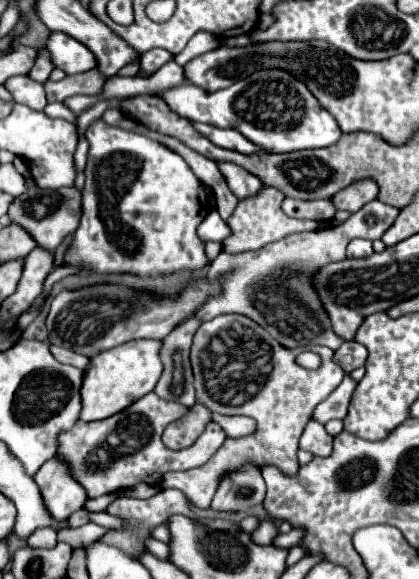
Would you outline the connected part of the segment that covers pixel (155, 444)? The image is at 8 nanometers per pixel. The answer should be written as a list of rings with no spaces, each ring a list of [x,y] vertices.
[[[151,392],[111,418],[99,422],[79,420],[69,432],[63,432],[59,436],[57,454],[69,460],[73,476],[83,484],[89,498],[99,498],[103,494],[111,494],[121,488],[133,488],[141,482],[149,486],[161,486],[165,472],[193,470],[203,466],[227,438],[223,428],[211,422],[193,446],[177,452],[169,450],[161,442],[161,434],[169,422],[179,420],[185,412],[187,408],[183,404],[163,400]]]

